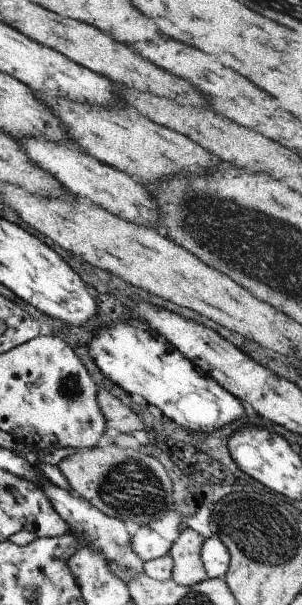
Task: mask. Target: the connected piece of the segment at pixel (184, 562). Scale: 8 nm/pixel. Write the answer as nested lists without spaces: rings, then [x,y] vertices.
[[[187,527],[170,544],[168,554],[172,559],[171,580],[177,585],[187,587],[208,578],[200,558],[203,540],[201,535]]]

